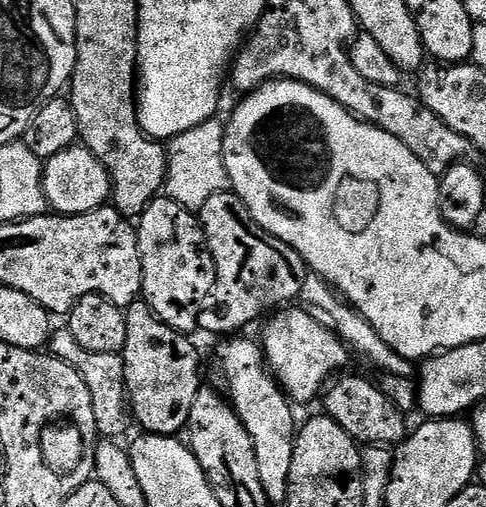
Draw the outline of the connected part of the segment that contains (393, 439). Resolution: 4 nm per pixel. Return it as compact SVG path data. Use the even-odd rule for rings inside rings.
M340 375L322 393L322 411L326 415L332 416L337 422L337 426L341 426L341 430L345 430L345 434L352 436L361 446L398 446L402 444L409 435L408 417L401 410L397 410L397 406L393 406L393 402L389 402L387 395L379 389L378 383L370 384L363 376L347 375Z

